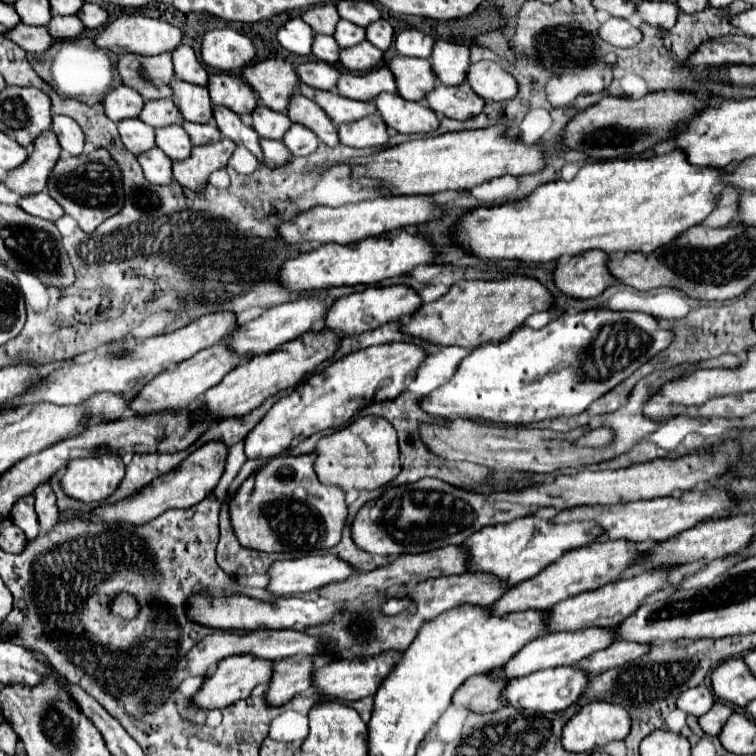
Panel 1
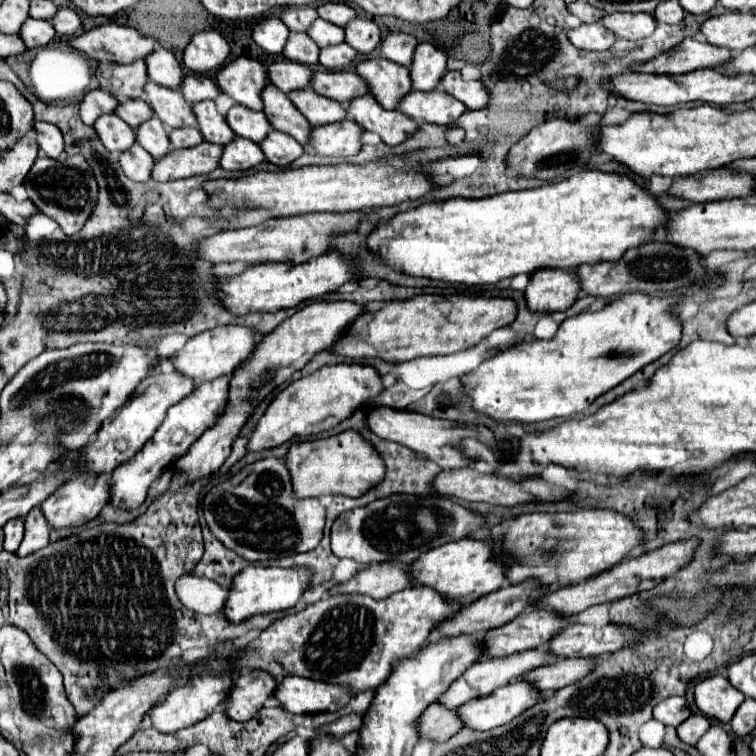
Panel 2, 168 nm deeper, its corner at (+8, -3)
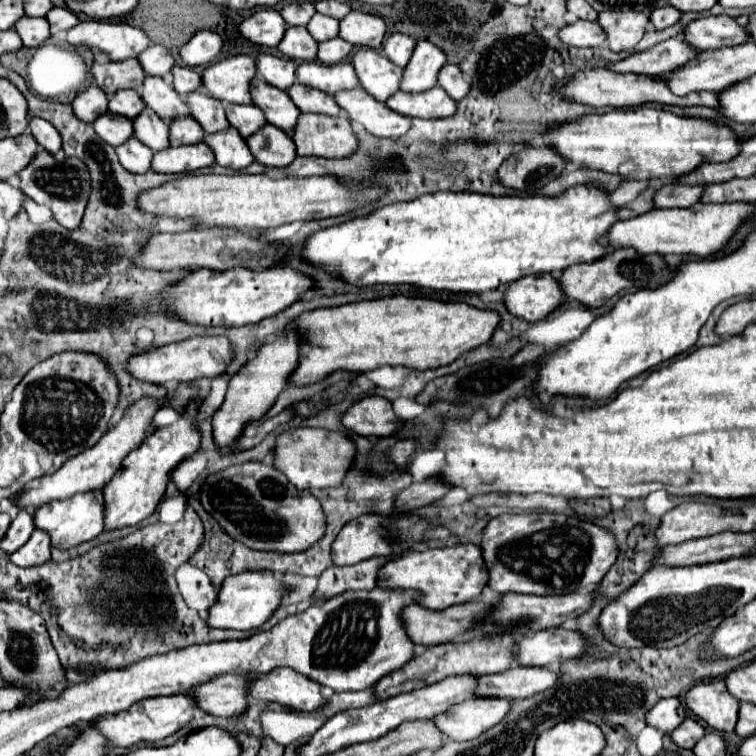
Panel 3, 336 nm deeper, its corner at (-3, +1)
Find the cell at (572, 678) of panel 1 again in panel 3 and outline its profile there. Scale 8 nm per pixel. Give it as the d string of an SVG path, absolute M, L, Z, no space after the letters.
M474 696L452 706L444 714L438 714L434 722L450 740L462 742L478 738L484 730L496 726L500 720L504 720L504 714L508 714L510 708L512 700Z

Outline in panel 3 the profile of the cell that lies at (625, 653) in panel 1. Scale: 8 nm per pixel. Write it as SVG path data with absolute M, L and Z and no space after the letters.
M510 666L506 672L478 678L476 696L486 698L528 698L552 688L560 678L558 670L542 666Z

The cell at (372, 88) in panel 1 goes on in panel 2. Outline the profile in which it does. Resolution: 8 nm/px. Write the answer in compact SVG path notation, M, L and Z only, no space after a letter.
M335 70L335 72L313 72L309 86L331 100L337 100L339 104L347 104L349 100L367 94L369 88L365 86L365 80L355 74L353 70Z

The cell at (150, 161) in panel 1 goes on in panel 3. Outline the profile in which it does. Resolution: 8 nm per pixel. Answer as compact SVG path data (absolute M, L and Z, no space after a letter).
M130 138L128 142L124 142L122 146L116 148L116 154L120 158L120 164L136 174L148 172L150 164L152 164L152 150L148 146L144 146L138 138Z

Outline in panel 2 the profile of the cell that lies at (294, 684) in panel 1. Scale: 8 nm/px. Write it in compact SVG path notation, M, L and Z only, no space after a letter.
M243 672L235 678L225 698L225 714L237 722L249 720L257 710L261 710L265 698L273 698L273 686L277 686L277 682L267 672Z

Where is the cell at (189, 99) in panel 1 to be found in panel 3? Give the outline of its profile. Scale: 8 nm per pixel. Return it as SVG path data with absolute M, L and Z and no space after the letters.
M148 76L144 80L144 88L140 96L146 102L146 106L152 108L164 122L172 122L172 118L178 116L190 116L184 98L176 94L176 90L172 90L172 84L164 78Z

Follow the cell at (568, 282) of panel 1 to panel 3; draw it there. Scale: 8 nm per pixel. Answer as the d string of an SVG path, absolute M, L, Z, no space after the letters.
M534 274L510 284L504 292L508 310L528 322L544 320L564 302L564 292L552 274Z

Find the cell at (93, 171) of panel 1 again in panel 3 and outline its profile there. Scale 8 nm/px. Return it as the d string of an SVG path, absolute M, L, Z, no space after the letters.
M40 150L32 160L32 164L26 166L18 178L20 178L20 190L34 202L48 206L64 228L76 230L80 226L90 194L88 166L80 158L64 158L62 162L58 162L50 152Z

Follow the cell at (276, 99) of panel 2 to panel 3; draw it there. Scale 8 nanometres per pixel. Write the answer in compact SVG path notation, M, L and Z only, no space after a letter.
M254 78L250 84L250 92L254 98L254 104L262 108L268 124L292 132L292 126L296 126L296 118L300 118L300 110L296 110L296 104L292 98L288 98L286 90L280 90L276 86L268 86L262 78Z

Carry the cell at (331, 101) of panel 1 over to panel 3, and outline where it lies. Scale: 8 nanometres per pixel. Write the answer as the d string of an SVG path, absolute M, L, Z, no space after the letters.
M294 82L288 88L288 96L292 98L292 102L304 112L304 114L328 114L328 116L340 116L342 110L336 104L336 100L330 94L324 94L316 88L304 86L300 82Z

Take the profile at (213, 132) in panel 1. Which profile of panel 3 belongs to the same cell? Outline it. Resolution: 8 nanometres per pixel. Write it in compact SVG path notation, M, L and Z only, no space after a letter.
M176 118L170 122L170 145L196 144L204 140L204 130L200 130L200 124L194 118Z

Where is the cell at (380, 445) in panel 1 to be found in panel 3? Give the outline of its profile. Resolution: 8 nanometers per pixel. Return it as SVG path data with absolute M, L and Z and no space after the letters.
M296 428L278 436L276 442L274 466L288 476L288 480L298 486L298 490L316 490L316 488L338 488L342 486L354 456L356 444L344 432L330 432L320 428Z

